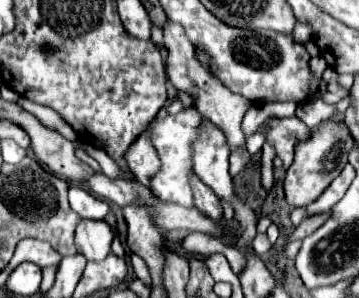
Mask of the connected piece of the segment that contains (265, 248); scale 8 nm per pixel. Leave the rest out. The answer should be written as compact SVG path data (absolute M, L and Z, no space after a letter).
M257 232L257 236L253 238L253 250L257 250L257 254L263 256L263 254L269 252L269 248L271 248L271 242L267 240L267 234Z

